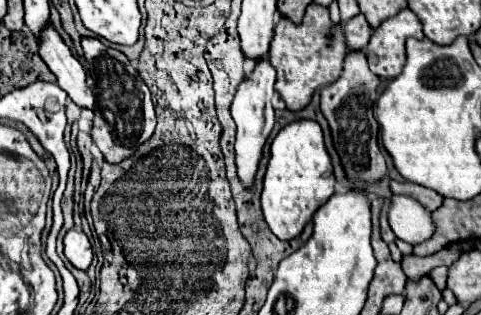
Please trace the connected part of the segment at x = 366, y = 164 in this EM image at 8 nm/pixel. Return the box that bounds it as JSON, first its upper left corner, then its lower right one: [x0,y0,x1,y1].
[321,50,385,180]

